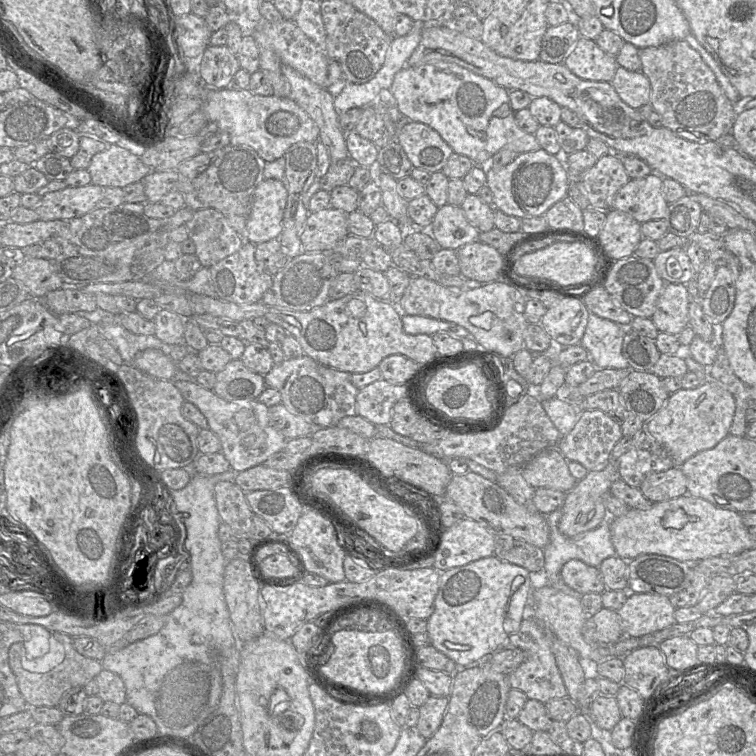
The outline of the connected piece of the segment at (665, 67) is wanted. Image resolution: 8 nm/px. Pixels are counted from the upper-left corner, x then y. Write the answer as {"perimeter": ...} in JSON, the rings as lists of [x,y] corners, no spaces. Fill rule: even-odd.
{"perimeter":[[[685,40],[639,48],[639,57],[641,71],[651,84],[650,103],[662,117],[664,127],[679,137],[698,143],[716,141],[732,131],[735,104],[727,98],[701,55]]]}

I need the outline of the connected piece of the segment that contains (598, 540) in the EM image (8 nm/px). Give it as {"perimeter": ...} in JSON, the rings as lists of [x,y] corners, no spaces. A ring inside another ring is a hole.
{"perimeter":[[[561,507],[557,508],[546,516],[549,526],[549,542],[543,548],[544,552],[544,567],[543,571],[547,578],[547,582],[553,586],[558,586],[562,591],[577,595],[578,594],[567,587],[560,579],[560,571],[562,566],[571,559],[578,559],[584,563],[599,567],[602,561],[608,557],[616,555],[615,548],[611,540],[609,521],[606,521],[593,530],[580,533],[574,537],[567,537],[558,529],[558,523],[561,518]]]}

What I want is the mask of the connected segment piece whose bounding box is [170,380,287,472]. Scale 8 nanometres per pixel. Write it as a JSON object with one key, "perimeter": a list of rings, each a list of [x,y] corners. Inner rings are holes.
{"perimeter":[[[170,380],[182,394],[186,402],[195,405],[207,420],[208,428],[216,434],[221,443],[221,452],[230,468],[241,472],[265,462],[271,455],[284,449],[287,439],[270,425],[269,407],[258,400],[227,401],[219,397],[213,390],[204,388],[196,381]]]}

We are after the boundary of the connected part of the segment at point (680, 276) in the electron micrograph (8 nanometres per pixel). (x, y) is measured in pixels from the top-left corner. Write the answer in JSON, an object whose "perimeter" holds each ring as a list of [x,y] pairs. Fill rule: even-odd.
{"perimeter":[[[684,247],[659,251],[653,262],[657,273],[666,284],[687,285],[694,278],[693,268]]]}

